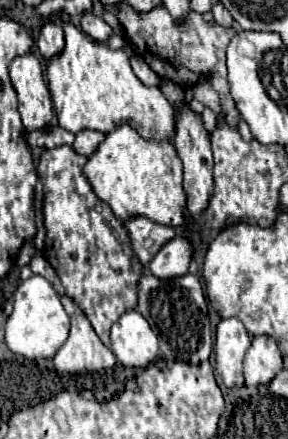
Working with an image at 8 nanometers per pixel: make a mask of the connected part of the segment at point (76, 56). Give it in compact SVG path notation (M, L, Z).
M66 23L66 45L64 49L46 61L46 77L48 77L48 89L52 95L52 103L56 109L58 125L70 133L78 133L84 129L110 133L120 125L130 125L138 131L144 139L170 139L174 133L174 107L166 101L160 87L148 87L144 85L130 67L130 55L132 47L126 41L126 45L118 51L110 49L106 43L98 43L90 39L84 31L76 29L74 25Z

